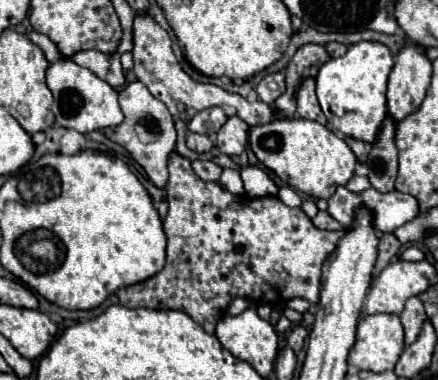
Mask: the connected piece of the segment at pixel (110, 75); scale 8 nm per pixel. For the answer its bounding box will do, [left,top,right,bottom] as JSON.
[73,50,125,90]

